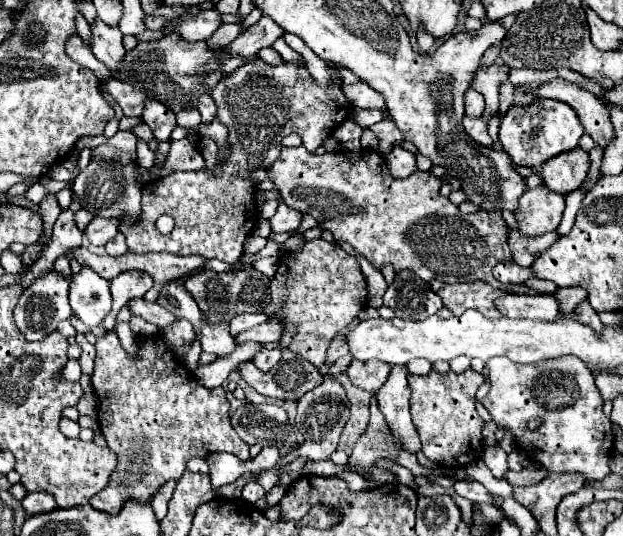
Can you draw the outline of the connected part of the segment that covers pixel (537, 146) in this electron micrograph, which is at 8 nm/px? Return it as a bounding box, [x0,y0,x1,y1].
[498,100,584,166]

